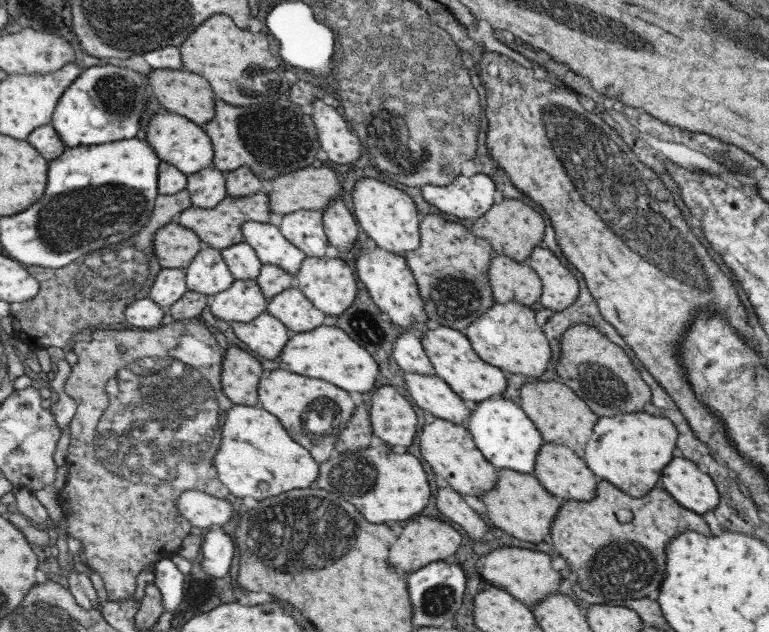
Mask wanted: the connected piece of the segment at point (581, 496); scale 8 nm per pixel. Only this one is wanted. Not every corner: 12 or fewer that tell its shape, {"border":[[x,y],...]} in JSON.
{"border":[[544,442],[533,476],[561,501],[596,494],[595,476],[561,444]]}

